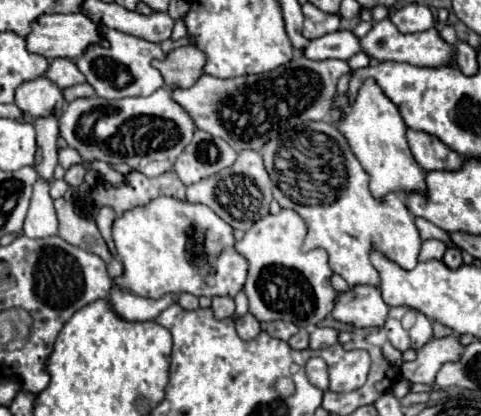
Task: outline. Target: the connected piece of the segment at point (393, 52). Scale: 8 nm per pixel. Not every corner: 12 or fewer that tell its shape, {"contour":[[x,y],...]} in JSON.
{"contour":[[373,24],[361,50],[379,62],[451,64],[453,46],[435,28],[401,34]]}

